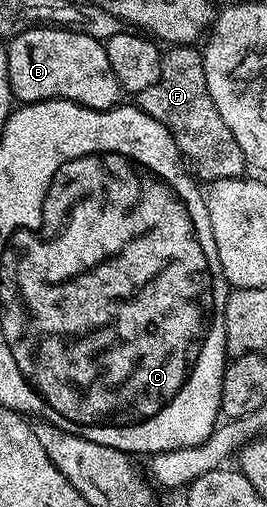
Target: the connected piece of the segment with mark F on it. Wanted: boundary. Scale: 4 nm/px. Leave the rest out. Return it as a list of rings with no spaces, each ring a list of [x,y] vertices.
[[[169,47],[160,61],[158,82],[135,93],[134,104],[170,130],[180,148],[181,157],[190,165],[197,181],[211,182],[245,175],[246,161],[242,146],[234,142],[230,126],[222,122],[222,114],[218,114],[218,106],[214,106],[210,98],[210,90],[206,86],[204,53],[199,47]]]

